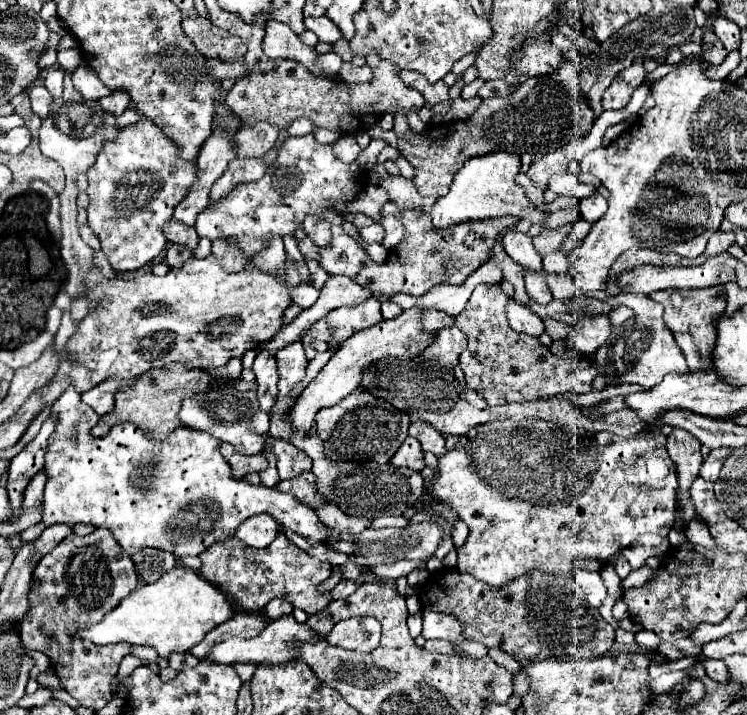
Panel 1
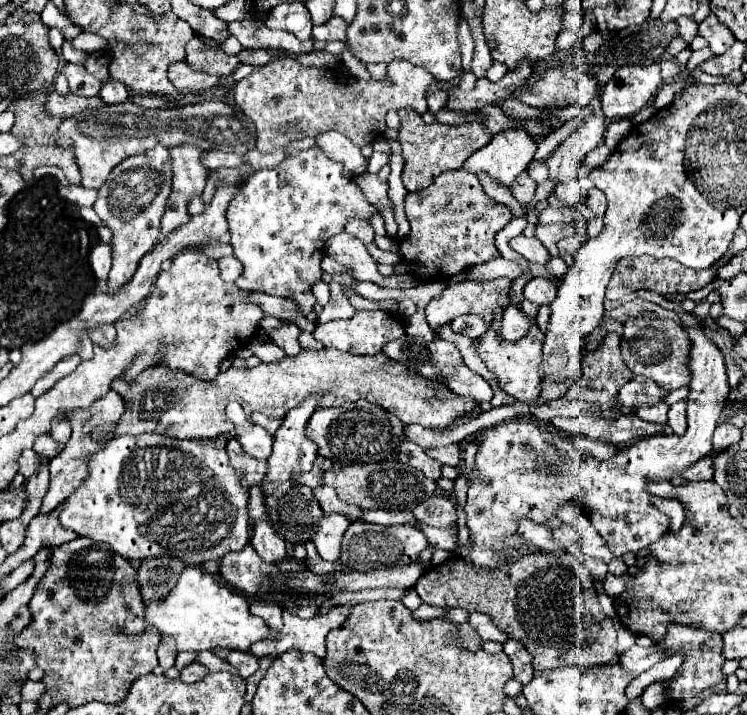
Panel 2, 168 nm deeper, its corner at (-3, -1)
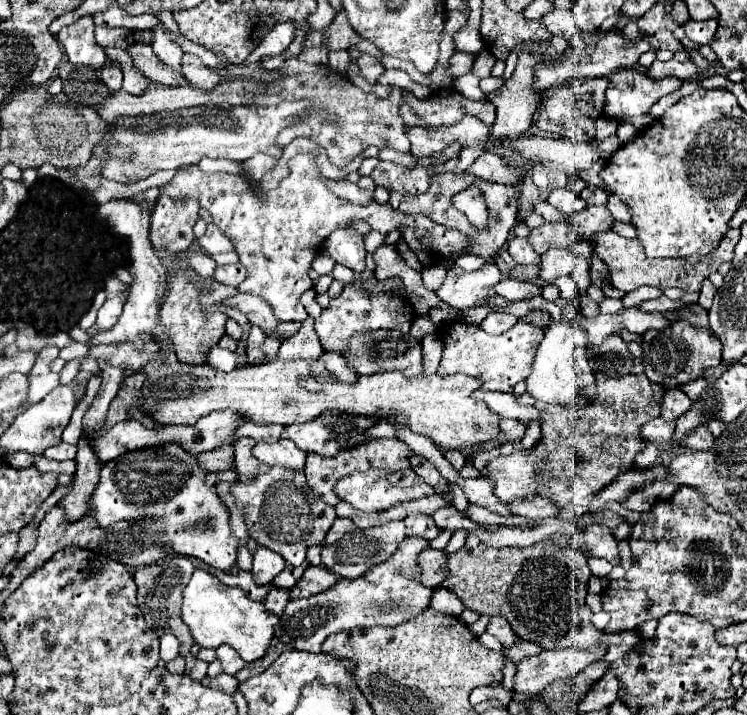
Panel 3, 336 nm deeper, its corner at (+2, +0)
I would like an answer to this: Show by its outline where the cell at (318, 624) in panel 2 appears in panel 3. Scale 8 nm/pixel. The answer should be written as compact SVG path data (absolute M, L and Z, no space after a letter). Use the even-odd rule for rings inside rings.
M409 537L397 549L391 561L377 565L367 575L353 579L353 581L343 579L339 581L339 585L331 587L325 593L319 593L307 599L289 601L283 611L281 621L291 619L291 647L299 651L319 653L325 637L333 633L355 629L355 627L373 627L373 625L395 627L407 621L407 617L413 617L419 611L427 609L433 589L423 587L419 583L419 569L415 565L415 557L423 549L429 549L427 539Z

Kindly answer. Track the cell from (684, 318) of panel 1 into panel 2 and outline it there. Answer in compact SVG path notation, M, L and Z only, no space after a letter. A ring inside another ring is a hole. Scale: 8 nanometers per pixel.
M670 302L664 308L676 310L680 314L680 318L684 322L684 330L688 332L688 336L692 340L692 352L690 352L692 382L690 382L690 394L686 400L688 402L688 430L682 436L660 434L652 436L652 438L638 440L632 446L624 448L618 456L614 456L612 460L606 460L606 462L584 458L584 454L574 448L574 444L568 436L560 434L558 430L544 428L540 424L514 420L514 422L506 422L506 424L500 424L500 426L488 430L480 444L480 452L476 456L478 470L470 474L472 484L468 490L466 516L468 516L468 528L470 528L470 536L472 536L474 544L472 544L472 550L464 556L466 560L470 560L474 566L500 566L500 562L506 558L540 552L536 548L534 550L504 548L502 538L506 534L516 532L516 522L520 518L528 518L536 524L544 524L546 520L550 520L554 516L556 504L572 500L572 498L584 502L586 510L590 512L590 520L592 520L594 528L598 530L598 534L602 534L602 538L606 540L606 544L614 556L622 556L626 552L638 552L644 546L656 542L656 538L660 538L660 534L664 534L664 530L670 530L670 518L666 514L662 514L656 506L650 506L648 484L660 482L660 480L672 480L674 476L682 474L688 466L692 466L694 462L698 462L700 458L710 454L714 428L720 422L722 412L730 404L728 402L730 386L728 386L728 376L726 376L726 368L724 368L724 358L722 358L720 350L706 338L706 334L702 330L702 322L696 320L694 316L690 316L688 312L684 312L682 306L678 306L676 302Z

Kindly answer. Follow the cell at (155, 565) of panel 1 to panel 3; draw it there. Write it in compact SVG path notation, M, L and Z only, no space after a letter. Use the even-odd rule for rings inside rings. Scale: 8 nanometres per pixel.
M167 555L163 561L157 561L155 565L147 565L147 567L139 567L135 569L135 583L137 583L137 601L139 607L145 615L147 625L161 637L163 633L173 633L179 641L181 641L181 655L185 658L185 673L193 680L201 681L207 676L209 664L199 660L191 655L191 645L193 639L187 631L187 625L181 621L181 591L187 585L187 581L191 579L195 565L189 557L181 557L181 555Z

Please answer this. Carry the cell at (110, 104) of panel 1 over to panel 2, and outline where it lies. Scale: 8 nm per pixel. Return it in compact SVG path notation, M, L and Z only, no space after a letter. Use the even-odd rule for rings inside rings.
M106 80L106 82L102 84L100 98L102 98L106 104L118 104L118 102L124 102L124 100L128 98L128 88L126 88L122 82Z

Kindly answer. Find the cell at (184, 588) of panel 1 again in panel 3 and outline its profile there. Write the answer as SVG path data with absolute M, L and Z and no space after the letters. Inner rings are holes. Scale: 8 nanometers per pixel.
M195 569L191 581L183 589L183 623L199 647L233 647L247 663L261 659L273 639L279 617L265 611L263 603L251 601L239 587L223 585L205 569Z

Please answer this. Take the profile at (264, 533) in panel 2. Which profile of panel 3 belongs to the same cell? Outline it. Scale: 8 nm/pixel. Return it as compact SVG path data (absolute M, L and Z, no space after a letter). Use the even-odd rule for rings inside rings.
M257 545L253 555L253 569L251 569L257 585L271 583L273 577L283 571L283 567L285 567L283 557L279 557L277 553L271 553L271 549L267 549L265 545Z

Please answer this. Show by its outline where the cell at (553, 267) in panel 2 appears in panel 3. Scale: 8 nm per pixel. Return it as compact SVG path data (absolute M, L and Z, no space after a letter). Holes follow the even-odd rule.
M527 265L527 267L517 267L511 271L511 279L521 281L521 279L529 279L529 277L537 277L539 275L539 265Z

